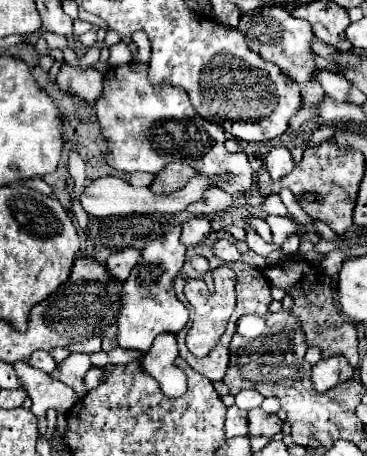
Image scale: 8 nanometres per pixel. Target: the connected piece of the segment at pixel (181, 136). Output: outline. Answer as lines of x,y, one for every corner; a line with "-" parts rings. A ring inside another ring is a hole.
126,63
120,67
110,67
104,73
104,91
100,95
100,99
96,99
96,113
98,113
98,121
102,127
102,135
108,139
108,155
104,157
106,163
110,163
114,169
124,171
124,173
136,173
136,171
146,171
146,173
160,173
168,163
172,161
182,161
182,163
190,163
192,167
196,167
196,171
200,175
208,175
214,177
216,181
224,179
226,173
232,175
232,181
222,181
222,189
230,195
236,193
250,193
252,191
252,171
250,171
250,163
246,153
228,153
224,147
226,135
224,131
216,125
216,123
208,123
206,119
202,119
188,95
180,89
180,87
172,87
172,85
150,85
148,79
148,65
146,63

